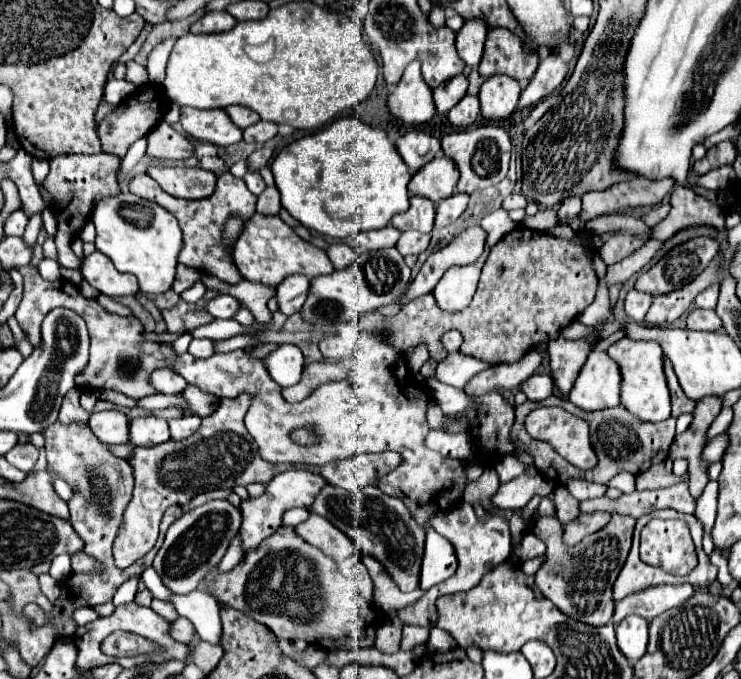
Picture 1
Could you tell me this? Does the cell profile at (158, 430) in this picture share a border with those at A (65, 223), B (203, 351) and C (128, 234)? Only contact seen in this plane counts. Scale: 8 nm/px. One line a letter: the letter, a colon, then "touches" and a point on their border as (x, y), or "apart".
A: apart
B: apart
C: apart

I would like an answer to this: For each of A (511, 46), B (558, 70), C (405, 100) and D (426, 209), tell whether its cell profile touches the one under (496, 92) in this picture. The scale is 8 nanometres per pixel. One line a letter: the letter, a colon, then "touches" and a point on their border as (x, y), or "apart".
A: touches (504, 75)
B: touches (518, 100)
C: apart
D: apart

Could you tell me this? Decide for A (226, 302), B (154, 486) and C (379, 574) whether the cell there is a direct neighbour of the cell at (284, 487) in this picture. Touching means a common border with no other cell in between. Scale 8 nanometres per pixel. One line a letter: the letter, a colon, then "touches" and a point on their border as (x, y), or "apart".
A: apart
B: touches (279, 473)
C: apart

